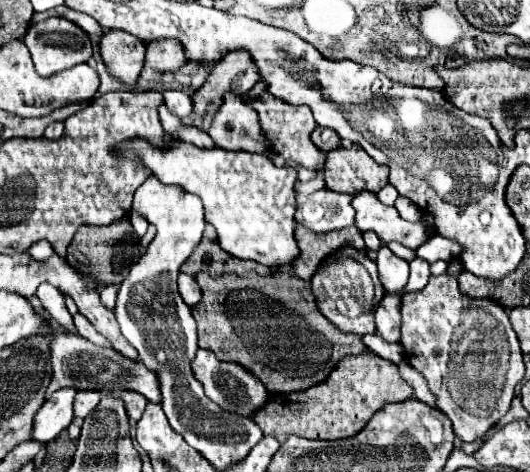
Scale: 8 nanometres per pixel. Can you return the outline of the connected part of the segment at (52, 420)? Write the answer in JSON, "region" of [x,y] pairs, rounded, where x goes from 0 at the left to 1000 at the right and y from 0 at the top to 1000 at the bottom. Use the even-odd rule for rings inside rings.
{"region":[[[123,818],[100,831],[92,852],[77,860],[62,898],[62,928],[74,936],[92,936],[108,928],[138,890],[138,852],[145,818]]]}

